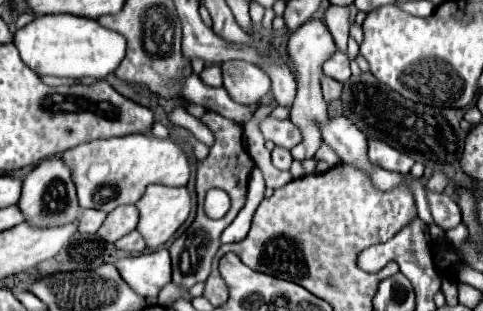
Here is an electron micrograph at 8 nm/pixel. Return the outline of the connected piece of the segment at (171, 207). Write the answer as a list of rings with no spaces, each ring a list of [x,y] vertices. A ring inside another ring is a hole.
[[[154,183],[136,203],[140,211],[138,231],[146,239],[148,251],[164,245],[188,219],[192,199],[186,187],[168,187]]]

